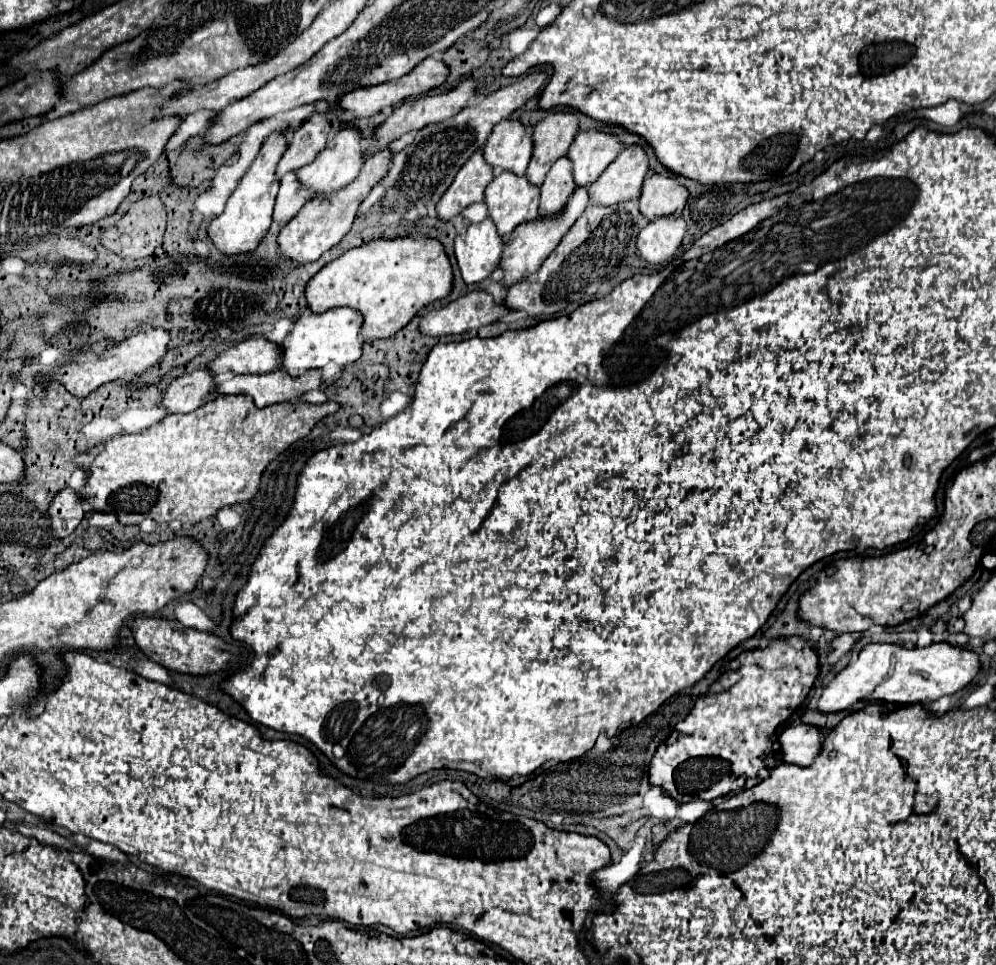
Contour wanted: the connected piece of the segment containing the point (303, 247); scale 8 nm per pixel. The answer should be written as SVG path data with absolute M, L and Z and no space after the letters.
M379 151L377 155L369 157L363 163L363 169L359 171L359 177L343 187L343 191L335 193L331 199L319 201L319 199L311 199L303 205L303 209L281 229L279 237L277 237L277 245L279 245L279 255L287 257L293 265L305 265L305 263L313 263L317 261L325 251L329 251L331 247L339 245L339 241L347 235L347 231L351 229L351 223L355 219L357 207L361 205L361 201L369 195L369 191L385 177L385 173L389 171L389 163L391 163L391 153L389 151Z

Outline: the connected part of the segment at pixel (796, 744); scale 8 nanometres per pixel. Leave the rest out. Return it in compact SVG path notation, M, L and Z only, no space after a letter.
M793 723L787 725L777 737L781 759L791 765L809 767L821 751L823 735L825 731L813 725L803 725L803 723L799 723L797 727Z

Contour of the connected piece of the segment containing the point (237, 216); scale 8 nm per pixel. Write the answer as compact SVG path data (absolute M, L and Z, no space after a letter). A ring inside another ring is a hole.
M273 131L269 135L269 139L263 143L259 155L251 163L251 167L247 169L243 179L239 181L237 189L227 199L225 211L221 215L217 215L207 225L207 237L217 247L217 251L221 255L235 257L235 255L253 253L257 249L259 241L267 235L267 231L271 227L275 197L277 197L277 191L279 191L279 181L275 177L275 169L277 169L277 163L281 159L281 155L285 153L285 149L287 149L287 137L279 131Z

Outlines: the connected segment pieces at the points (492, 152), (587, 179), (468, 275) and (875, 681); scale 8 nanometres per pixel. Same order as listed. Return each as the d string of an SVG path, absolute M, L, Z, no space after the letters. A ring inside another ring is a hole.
M501 121L499 125L495 125L483 147L483 157L493 169L499 167L519 177L525 175L531 153L531 135L527 135L525 127L519 121Z
M597 131L577 133L567 151L567 159L573 165L575 185L587 187L589 183L593 183L617 155L619 141L615 137Z
M487 217L479 225L469 225L463 237L455 239L455 257L467 285L487 279L501 257L503 239Z
M891 643L865 645L855 661L837 673L823 689L817 711L845 711L857 701L887 701L897 705L927 705L945 695L963 689L979 673L979 659L969 649L959 649L949 643L933 643L929 647L905 649Z

